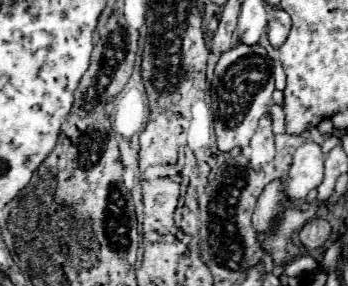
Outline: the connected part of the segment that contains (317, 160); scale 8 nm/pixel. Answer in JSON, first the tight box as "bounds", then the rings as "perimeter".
{"bounds":[286,142,324,200],"perimeter":[[[306,142],[292,156],[292,166],[286,176],[286,198],[304,200],[306,194],[320,186],[324,176],[324,154],[318,144]]]}

